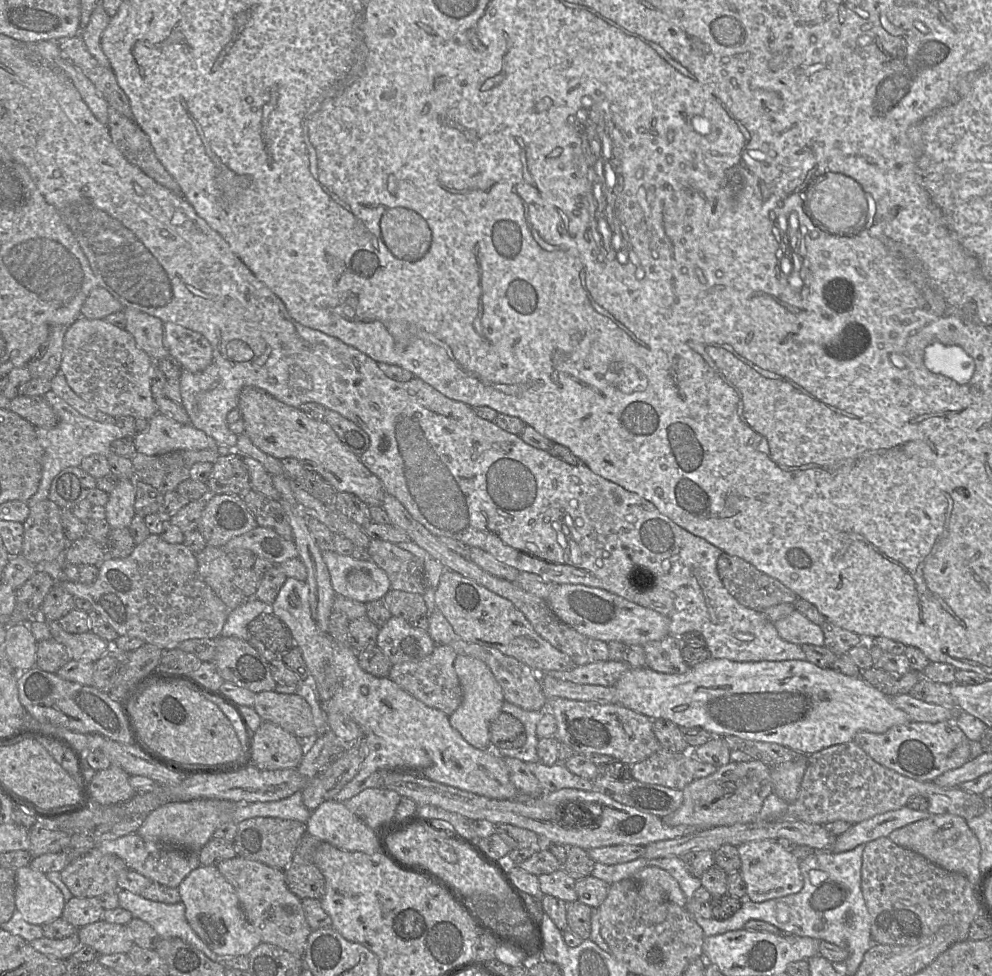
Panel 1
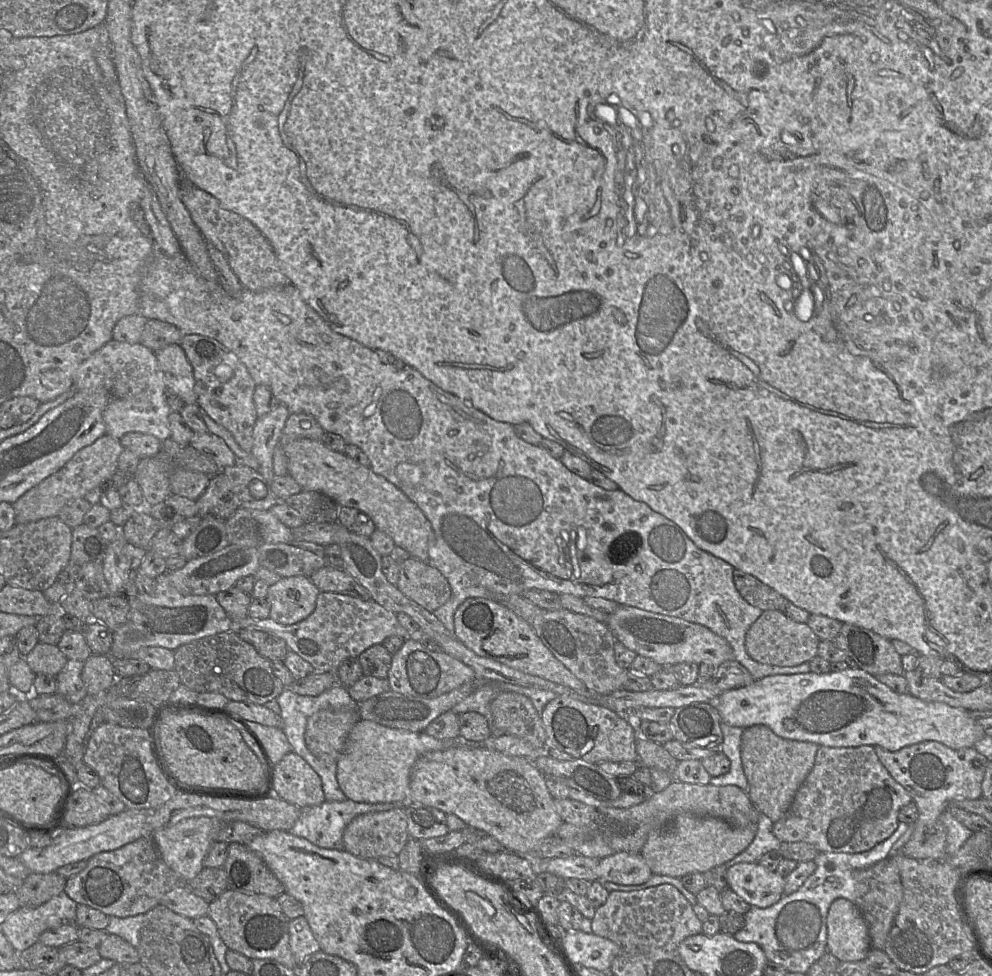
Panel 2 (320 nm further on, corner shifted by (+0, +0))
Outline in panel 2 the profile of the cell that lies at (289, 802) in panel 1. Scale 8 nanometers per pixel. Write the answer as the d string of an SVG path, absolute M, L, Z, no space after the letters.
M346 799L342 802L337 801L324 801L317 806L309 806L300 808L301 814L290 833L298 837L303 837L310 841L312 844L325 849L344 850L343 845L343 832L346 826L357 816L369 812L388 811L394 808L403 807L407 808L412 802L395 802L395 803L361 803Z

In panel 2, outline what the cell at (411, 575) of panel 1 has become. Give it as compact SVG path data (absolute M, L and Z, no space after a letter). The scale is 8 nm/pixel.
M409 558L399 564L396 587L409 599L433 613L451 597L451 587L442 573L428 562Z

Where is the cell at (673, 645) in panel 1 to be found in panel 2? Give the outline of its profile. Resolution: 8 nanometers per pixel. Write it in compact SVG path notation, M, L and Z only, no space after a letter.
M732 659L723 662L708 681L699 685L716 698L727 690L748 686L754 681L750 672Z

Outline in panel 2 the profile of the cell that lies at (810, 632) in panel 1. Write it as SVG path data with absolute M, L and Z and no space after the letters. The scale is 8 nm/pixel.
M779 610L763 611L748 629L745 648L755 661L772 666L797 666L817 656L820 639L807 625L795 622Z

